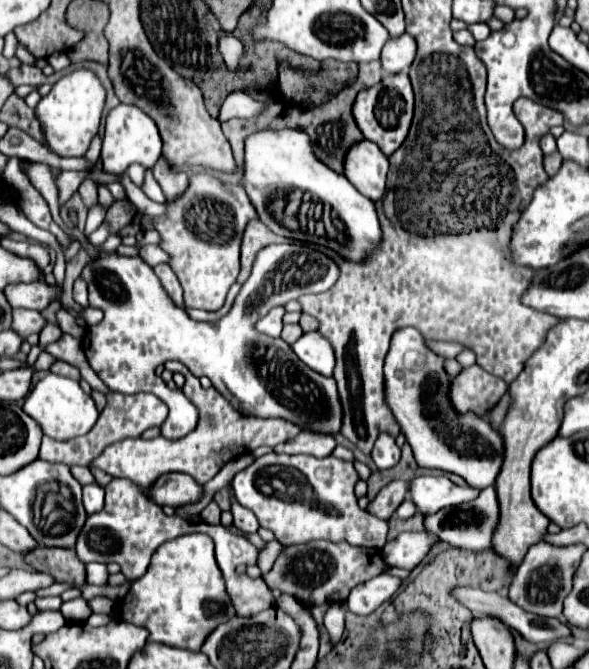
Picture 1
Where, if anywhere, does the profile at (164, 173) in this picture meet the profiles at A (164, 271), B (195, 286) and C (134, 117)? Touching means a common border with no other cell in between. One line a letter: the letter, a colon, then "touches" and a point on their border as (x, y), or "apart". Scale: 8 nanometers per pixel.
A: apart
B: touches (182, 192)
C: touches (157, 161)

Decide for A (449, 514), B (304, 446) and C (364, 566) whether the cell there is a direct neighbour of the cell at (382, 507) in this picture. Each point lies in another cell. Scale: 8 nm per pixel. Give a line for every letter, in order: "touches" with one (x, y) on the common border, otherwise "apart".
A: apart
B: apart
C: apart

